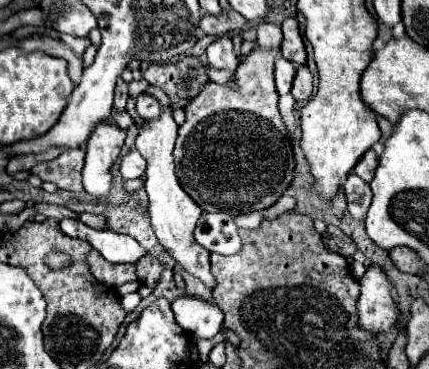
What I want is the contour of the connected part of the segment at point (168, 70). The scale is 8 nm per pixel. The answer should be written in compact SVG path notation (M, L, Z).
M191 55L181 57L177 63L149 63L143 71L143 79L153 87L163 89L171 97L171 103L185 97L195 99L209 81L201 61Z

